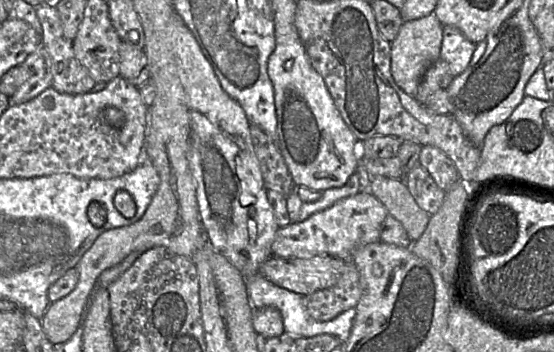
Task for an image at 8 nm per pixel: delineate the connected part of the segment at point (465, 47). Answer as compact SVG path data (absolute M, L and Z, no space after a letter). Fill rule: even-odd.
M443 26L439 59L449 65L452 76L457 76L468 67L476 45L464 37L455 27Z

